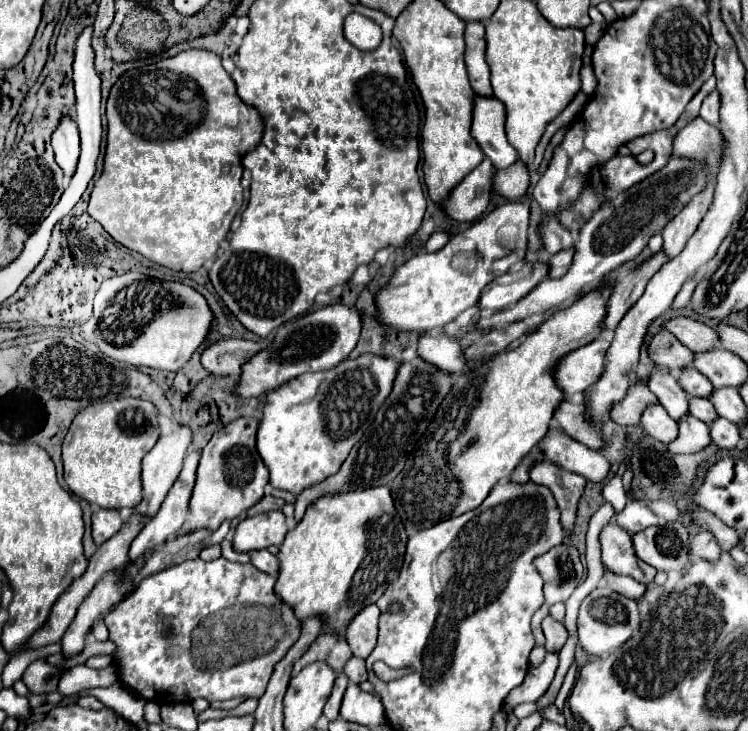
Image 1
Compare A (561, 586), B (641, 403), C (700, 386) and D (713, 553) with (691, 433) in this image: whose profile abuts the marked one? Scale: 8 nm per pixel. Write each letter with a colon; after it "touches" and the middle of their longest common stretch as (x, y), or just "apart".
A: apart
B: apart
C: apart
D: apart

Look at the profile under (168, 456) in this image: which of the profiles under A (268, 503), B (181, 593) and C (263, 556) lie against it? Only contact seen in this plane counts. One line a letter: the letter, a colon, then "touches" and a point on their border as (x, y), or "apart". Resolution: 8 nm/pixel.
A: apart
B: apart
C: apart

